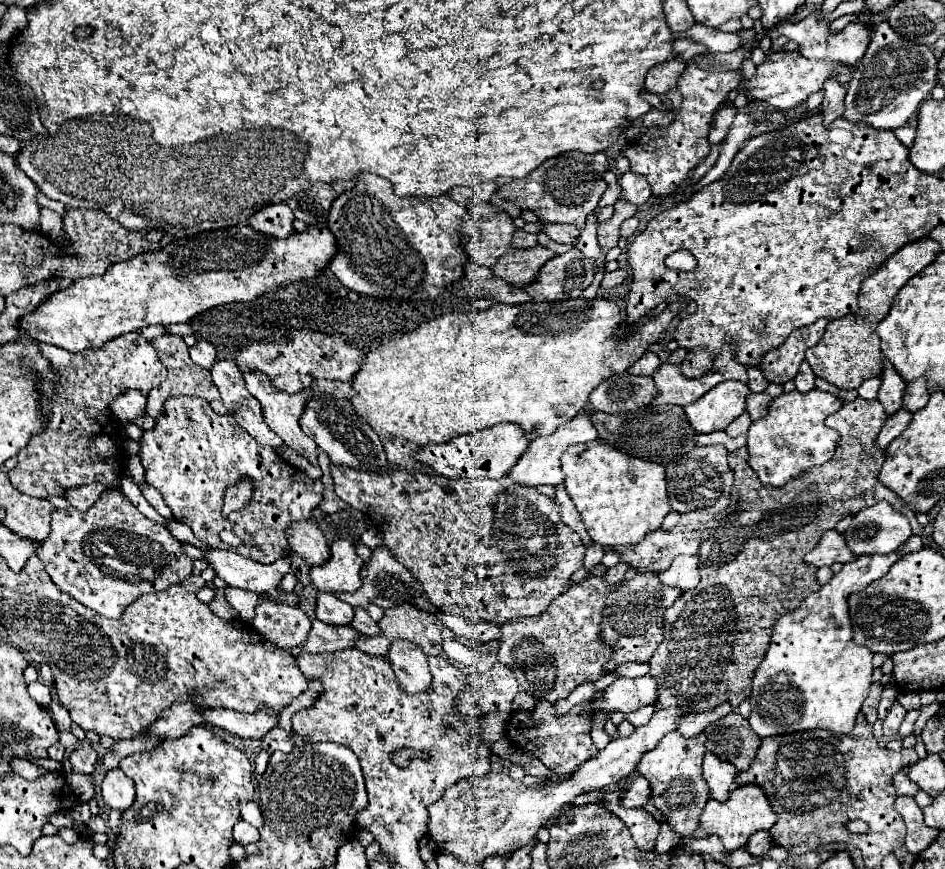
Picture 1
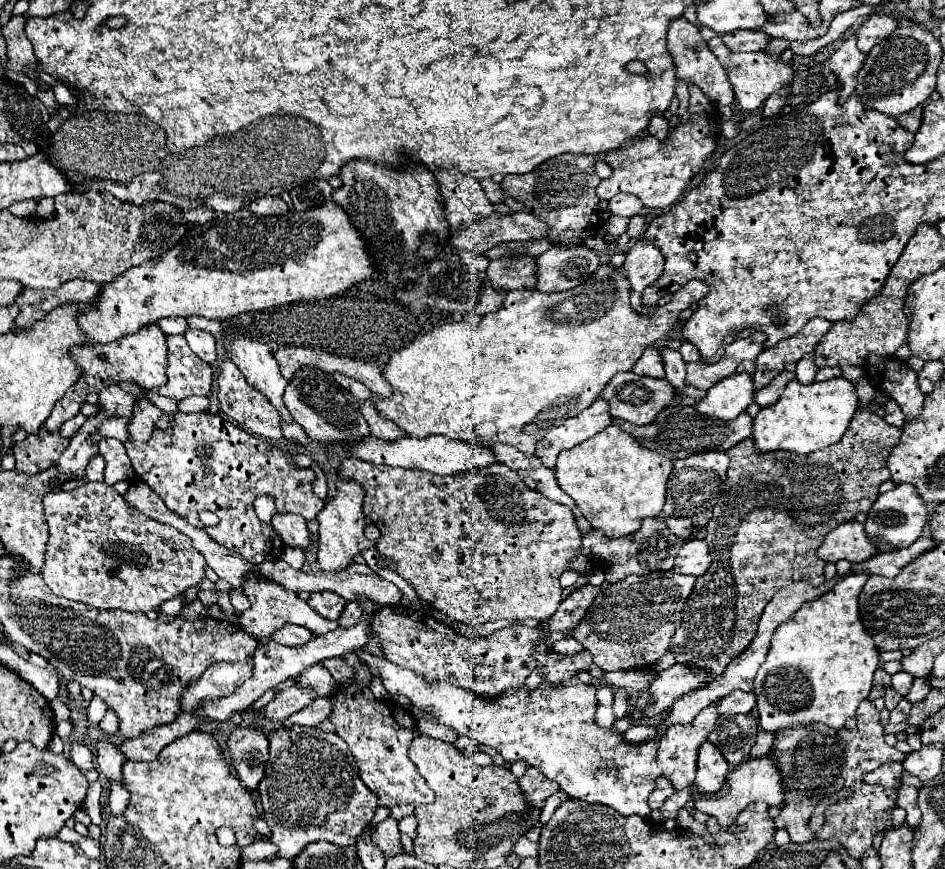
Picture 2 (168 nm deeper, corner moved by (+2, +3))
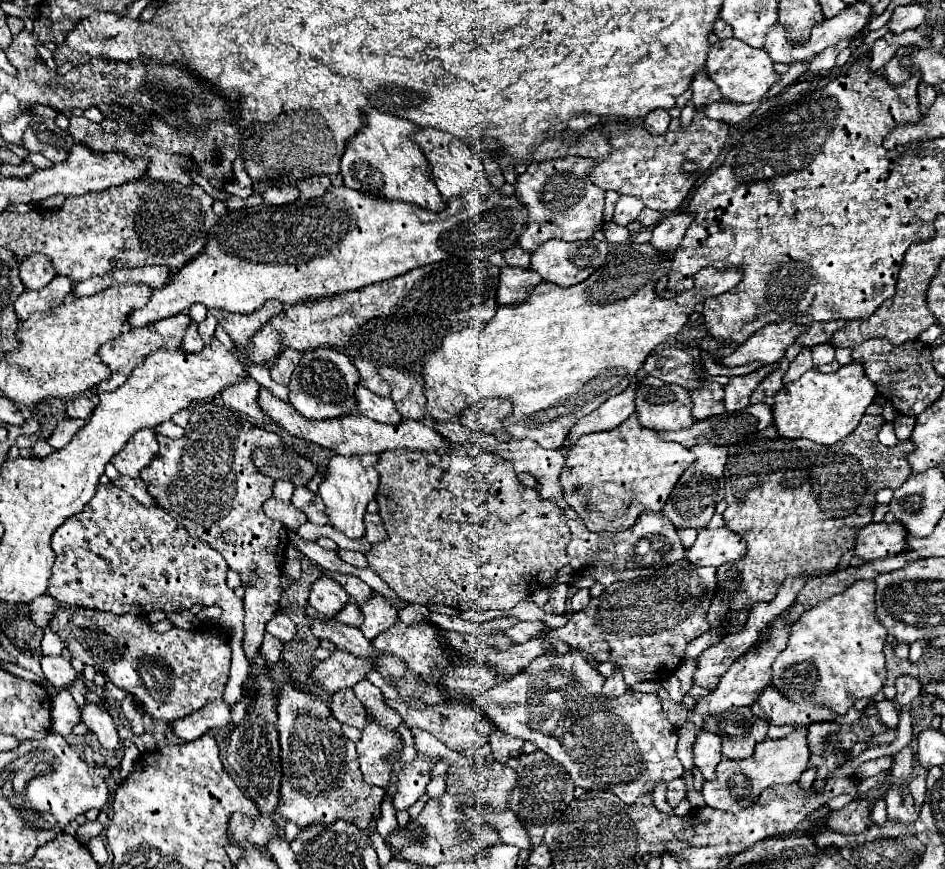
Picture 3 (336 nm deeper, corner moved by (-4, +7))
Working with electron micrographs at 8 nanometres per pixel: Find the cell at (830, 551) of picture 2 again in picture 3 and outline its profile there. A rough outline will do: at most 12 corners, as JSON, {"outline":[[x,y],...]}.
{"outline":[[869,524],[857,530],[855,554],[867,560],[903,554],[907,530]]}

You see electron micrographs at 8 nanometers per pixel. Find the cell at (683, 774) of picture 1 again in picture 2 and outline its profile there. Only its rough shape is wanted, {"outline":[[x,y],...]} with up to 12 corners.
{"outline":[[715,704],[659,738],[657,764],[675,790],[695,780]]}

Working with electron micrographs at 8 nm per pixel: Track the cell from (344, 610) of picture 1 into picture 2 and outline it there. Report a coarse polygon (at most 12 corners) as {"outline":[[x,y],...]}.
{"outline":[[313,592],[307,604],[323,618],[337,620],[345,598],[333,592]]}

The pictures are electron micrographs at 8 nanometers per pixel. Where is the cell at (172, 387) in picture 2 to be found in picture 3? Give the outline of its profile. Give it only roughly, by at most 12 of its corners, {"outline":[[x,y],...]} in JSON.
{"outline":[[191,324],[183,336],[183,350],[203,350],[197,324]]}

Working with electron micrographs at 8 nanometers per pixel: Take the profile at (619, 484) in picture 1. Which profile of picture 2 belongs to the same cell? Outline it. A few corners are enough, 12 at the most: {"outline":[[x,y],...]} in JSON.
{"outline":[[619,426],[563,450],[559,486],[607,538],[661,514],[669,458]]}

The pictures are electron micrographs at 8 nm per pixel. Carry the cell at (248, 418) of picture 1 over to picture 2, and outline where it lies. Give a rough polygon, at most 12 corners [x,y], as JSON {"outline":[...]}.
{"outline":[[233,360],[219,366],[221,410],[269,442],[283,438],[279,414],[247,386]]}

